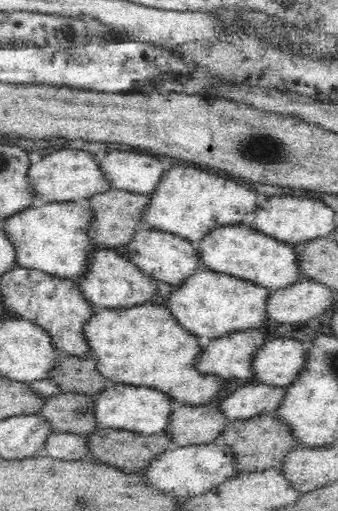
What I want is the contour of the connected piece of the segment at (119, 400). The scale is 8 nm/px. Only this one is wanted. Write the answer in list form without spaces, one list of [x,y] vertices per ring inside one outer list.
[[[109,383],[105,389],[95,395],[95,423],[97,428],[113,428],[151,435],[165,430],[169,415],[171,415],[171,400],[165,393],[155,388],[145,388],[136,385]]]

